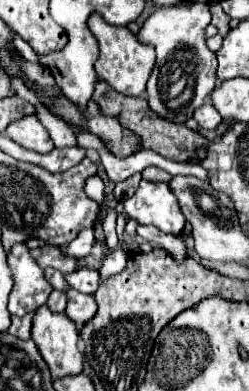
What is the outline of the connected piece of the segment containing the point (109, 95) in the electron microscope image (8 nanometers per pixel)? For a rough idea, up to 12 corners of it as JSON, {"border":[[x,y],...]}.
{"border":[[105,81],[93,99],[141,135],[145,149],[173,161],[209,143],[183,123],[161,119],[147,99],[119,95]]}

